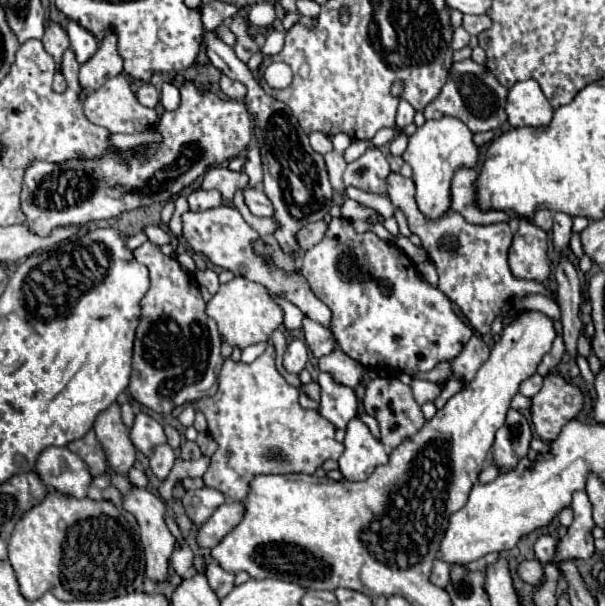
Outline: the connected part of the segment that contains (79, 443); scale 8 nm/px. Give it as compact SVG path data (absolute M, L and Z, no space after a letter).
M90 430L86 436L70 442L66 446L70 452L78 454L90 468L90 474L92 478L100 476L100 474L106 474L108 470L108 462L106 462L106 450L102 448L102 444L98 442L94 430Z

